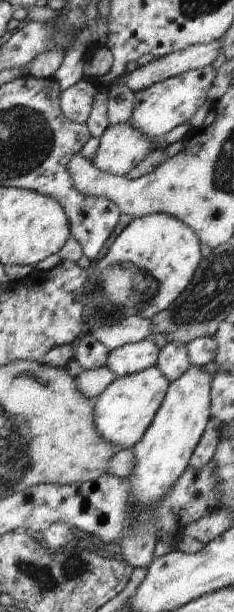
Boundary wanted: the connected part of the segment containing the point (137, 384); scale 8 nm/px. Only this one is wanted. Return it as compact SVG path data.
M154 365L125 377L118 377L94 400L94 422L99 433L118 450L132 448L144 436L162 406L169 380Z

